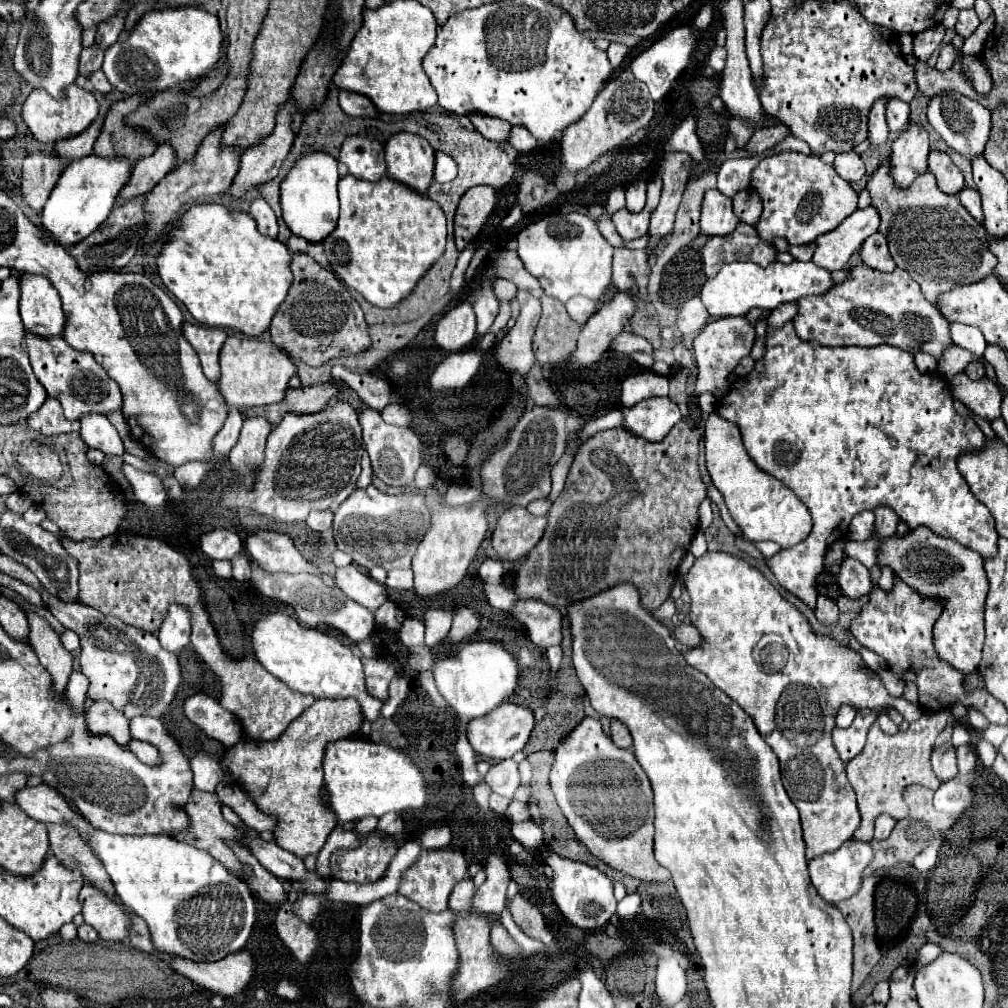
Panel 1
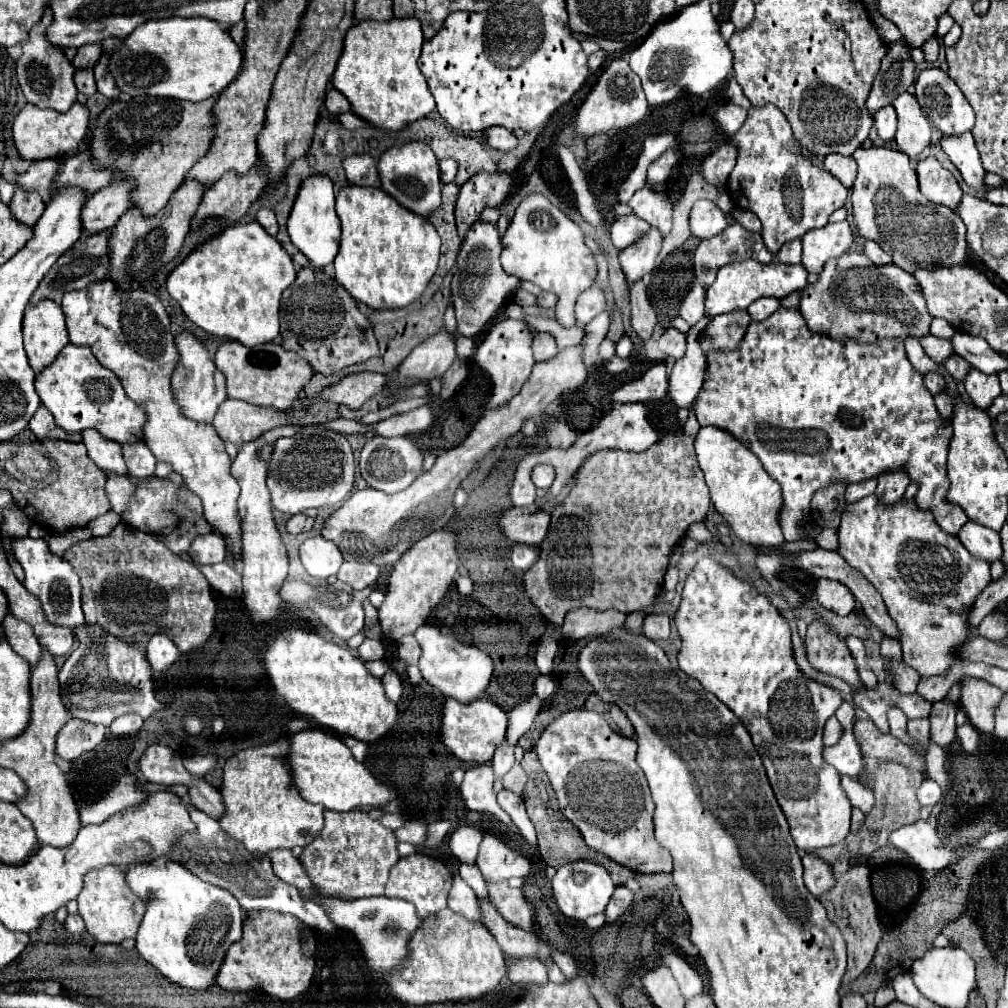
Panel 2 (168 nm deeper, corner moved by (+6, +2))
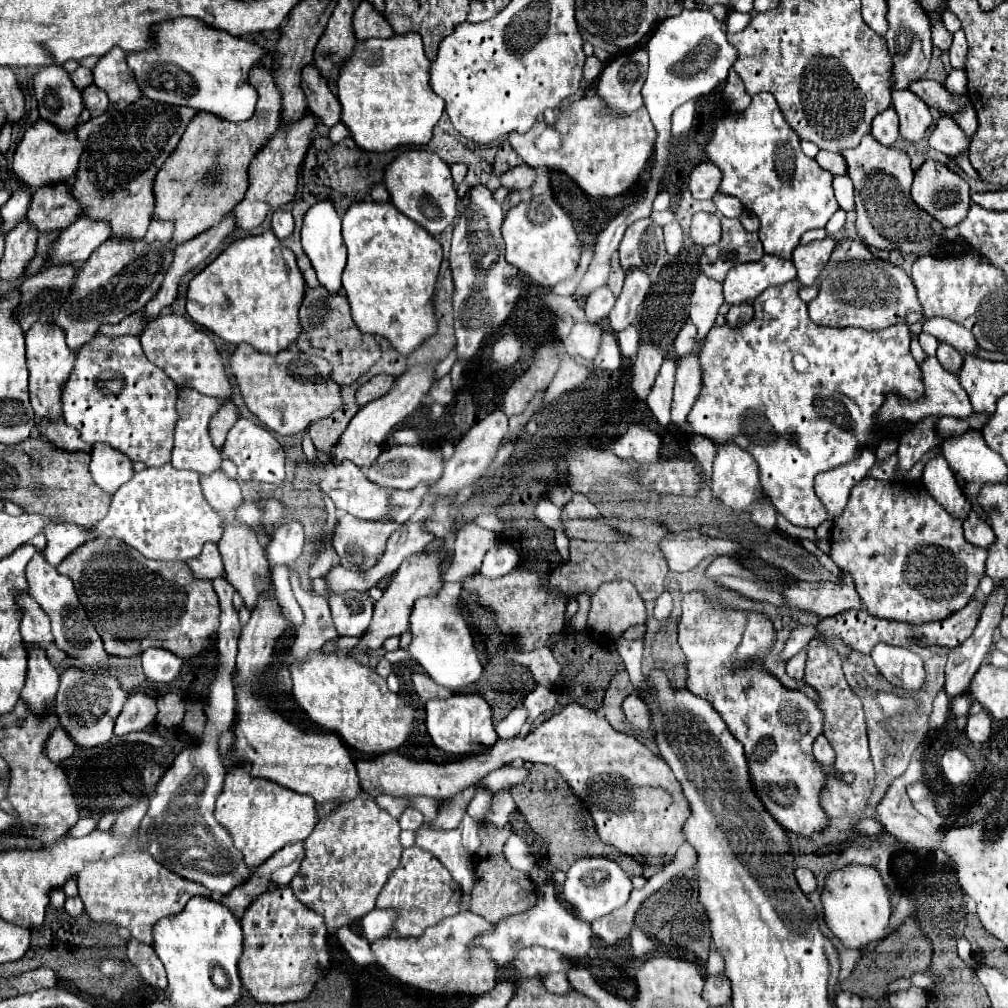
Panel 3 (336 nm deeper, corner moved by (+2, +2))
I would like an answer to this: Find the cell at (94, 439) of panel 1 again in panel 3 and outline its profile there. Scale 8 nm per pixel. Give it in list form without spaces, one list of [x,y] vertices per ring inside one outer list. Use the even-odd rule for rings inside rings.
[[[94,445],[90,473],[96,485],[108,493],[116,493],[122,483],[134,477],[134,467],[128,457],[118,453],[118,449],[110,449],[110,445]]]

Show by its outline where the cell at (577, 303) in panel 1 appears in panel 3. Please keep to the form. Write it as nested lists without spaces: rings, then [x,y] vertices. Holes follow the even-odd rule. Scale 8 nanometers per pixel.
[[[600,287],[596,291],[592,291],[588,297],[586,297],[586,303],[584,303],[584,311],[586,311],[586,319],[592,321],[592,323],[600,323],[608,317],[610,309],[614,307],[616,299],[612,295],[612,291],[608,287]]]

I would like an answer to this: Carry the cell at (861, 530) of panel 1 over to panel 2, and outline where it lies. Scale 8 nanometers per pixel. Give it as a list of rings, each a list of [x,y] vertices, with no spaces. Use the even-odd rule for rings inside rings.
[[[868,495],[868,497],[862,497],[862,499],[854,501],[854,503],[846,503],[844,513],[842,513],[842,521],[840,521],[840,527],[838,527],[838,549],[836,549],[836,553],[840,553],[840,557],[844,557],[850,567],[854,567],[856,571],[860,571],[860,573],[876,587],[876,591],[882,595],[882,599],[884,599],[884,603],[886,603],[886,607],[888,607],[890,617],[894,617],[894,621],[898,623],[898,629],[902,629],[902,641],[900,641],[900,645],[902,645],[902,659],[904,659],[904,663],[908,663],[910,667],[914,667],[922,677],[948,673],[950,665],[956,661],[956,659],[954,659],[954,651],[958,649],[960,643],[964,643],[964,641],[970,637],[966,611],[970,611],[970,607],[972,607],[974,599],[978,597],[978,593],[990,583],[990,565],[988,565],[988,561],[984,561],[984,559],[980,559],[980,557],[974,557],[972,553],[968,553],[966,549],[962,549],[960,539],[958,539],[956,535],[944,533],[944,531],[938,527],[934,515],[932,515],[930,511],[922,511],[922,509],[916,505],[914,499],[904,499],[904,497],[902,497],[902,499],[896,501],[894,505],[884,505],[884,503],[880,503],[880,499],[878,499],[876,495]]]

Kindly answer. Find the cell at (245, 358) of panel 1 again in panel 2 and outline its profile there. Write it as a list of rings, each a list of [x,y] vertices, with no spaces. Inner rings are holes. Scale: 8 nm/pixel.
[[[226,341],[218,347],[216,367],[226,377],[226,389],[230,399],[240,399],[260,407],[274,407],[276,411],[292,409],[294,401],[298,401],[300,391],[310,383],[314,369],[294,351],[286,351],[280,343],[264,343],[258,347],[244,347],[238,341]]]

